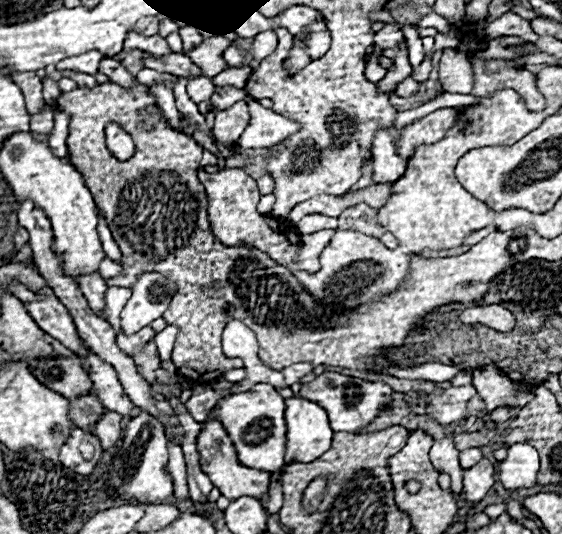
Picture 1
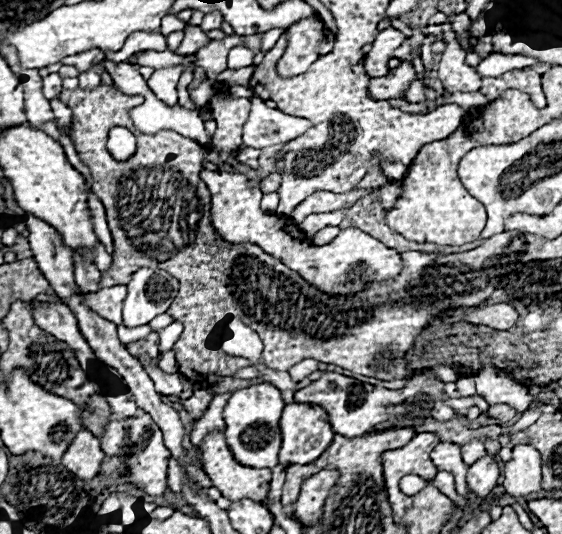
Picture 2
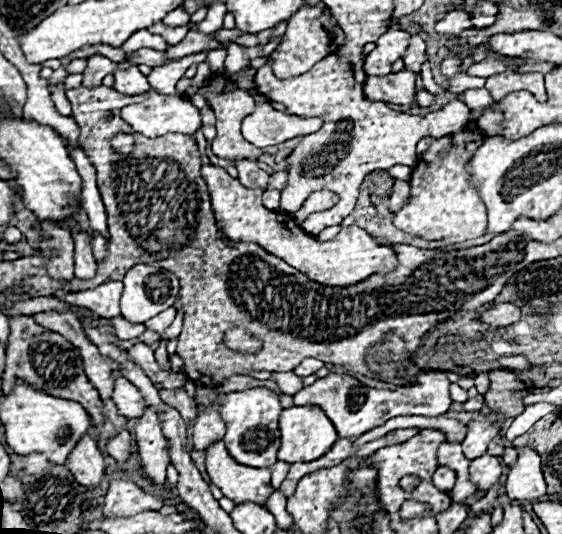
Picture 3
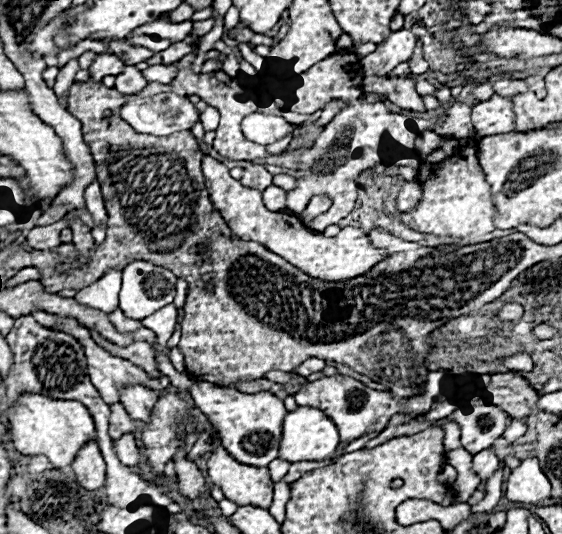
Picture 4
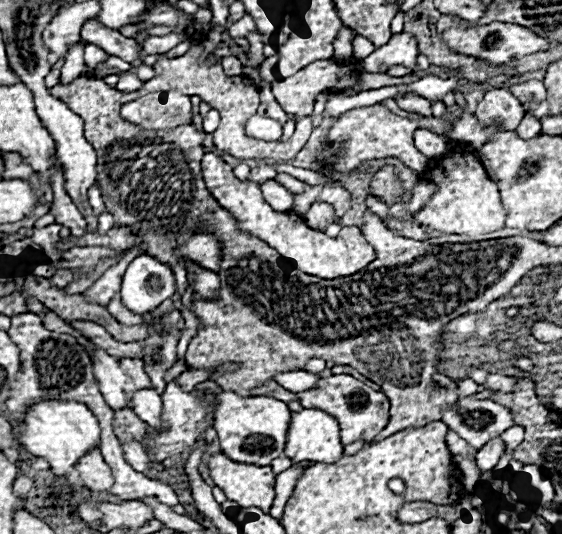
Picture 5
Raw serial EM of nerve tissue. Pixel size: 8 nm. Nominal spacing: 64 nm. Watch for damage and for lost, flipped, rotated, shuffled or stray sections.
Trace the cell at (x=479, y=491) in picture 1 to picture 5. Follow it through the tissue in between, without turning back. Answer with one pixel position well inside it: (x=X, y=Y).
(x=487, y=458)

